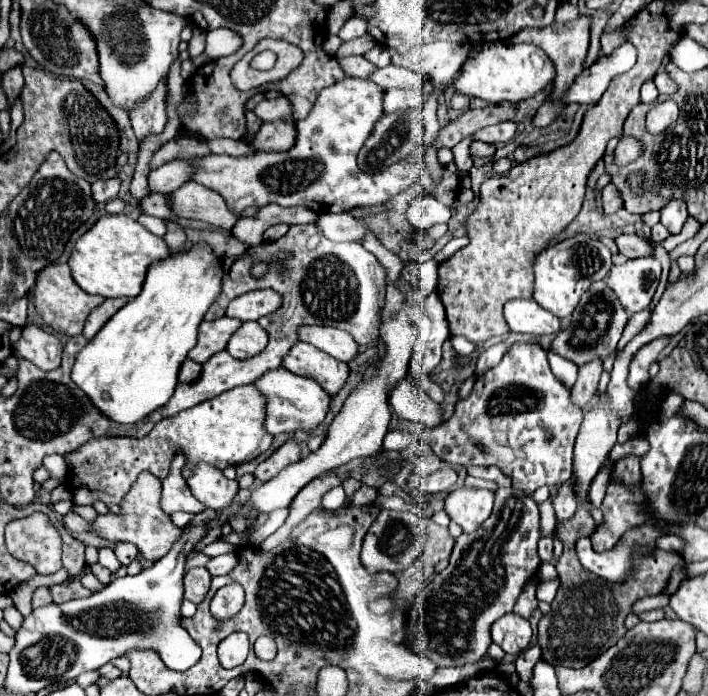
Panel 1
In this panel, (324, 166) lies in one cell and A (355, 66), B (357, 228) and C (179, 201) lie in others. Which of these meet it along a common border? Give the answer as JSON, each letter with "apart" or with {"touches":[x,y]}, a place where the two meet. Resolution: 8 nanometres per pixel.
{"A":{"touches":[356,76]},"B":{"touches":[333,212]},"C":{"touches":[218,194]}}

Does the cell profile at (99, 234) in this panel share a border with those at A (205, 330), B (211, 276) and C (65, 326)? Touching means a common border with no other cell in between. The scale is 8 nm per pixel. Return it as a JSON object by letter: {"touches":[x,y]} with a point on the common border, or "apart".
{"A":"apart","B":{"touches":[146,275]},"C":{"touches":[80,286]}}

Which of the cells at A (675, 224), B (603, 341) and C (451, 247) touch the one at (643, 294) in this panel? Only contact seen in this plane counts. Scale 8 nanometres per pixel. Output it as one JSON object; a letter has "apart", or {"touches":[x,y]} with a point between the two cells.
{"A":"apart","B":{"touches":[617,297]},"C":"apart"}

